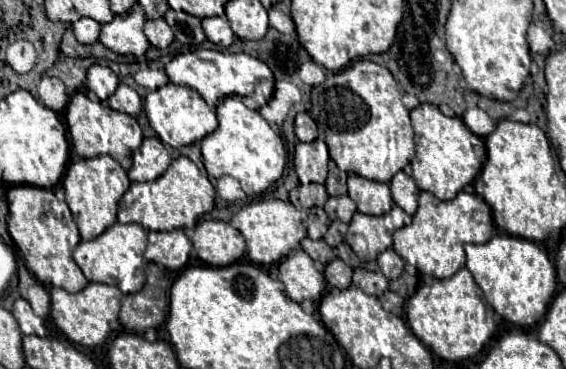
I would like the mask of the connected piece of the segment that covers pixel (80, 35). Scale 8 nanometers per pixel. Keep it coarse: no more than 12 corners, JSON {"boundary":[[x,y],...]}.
{"boundary":[[80,17],[72,23],[80,43],[96,43],[100,23],[90,17]]}

